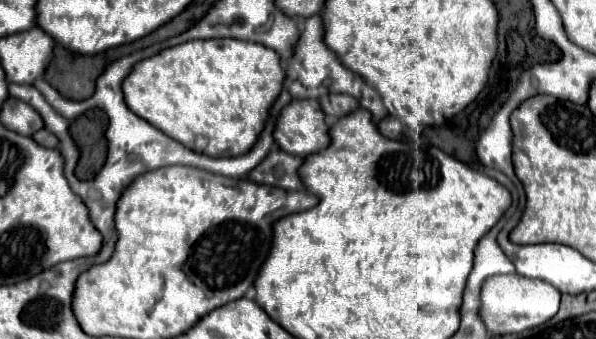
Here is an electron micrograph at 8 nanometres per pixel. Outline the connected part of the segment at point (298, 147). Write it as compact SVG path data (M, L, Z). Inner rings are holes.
M293 100L277 120L275 140L281 150L295 156L311 156L331 142L325 114L317 100Z

